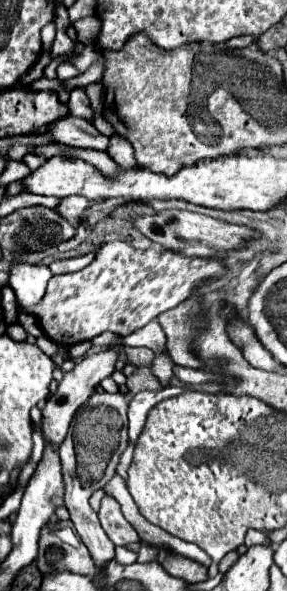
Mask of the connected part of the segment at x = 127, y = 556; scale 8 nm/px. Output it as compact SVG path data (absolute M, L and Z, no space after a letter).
M118 546L115 549L114 559L119 561L119 563L121 563L123 565L129 565L129 564L136 562L137 553L135 553L131 550L128 550L126 547Z

